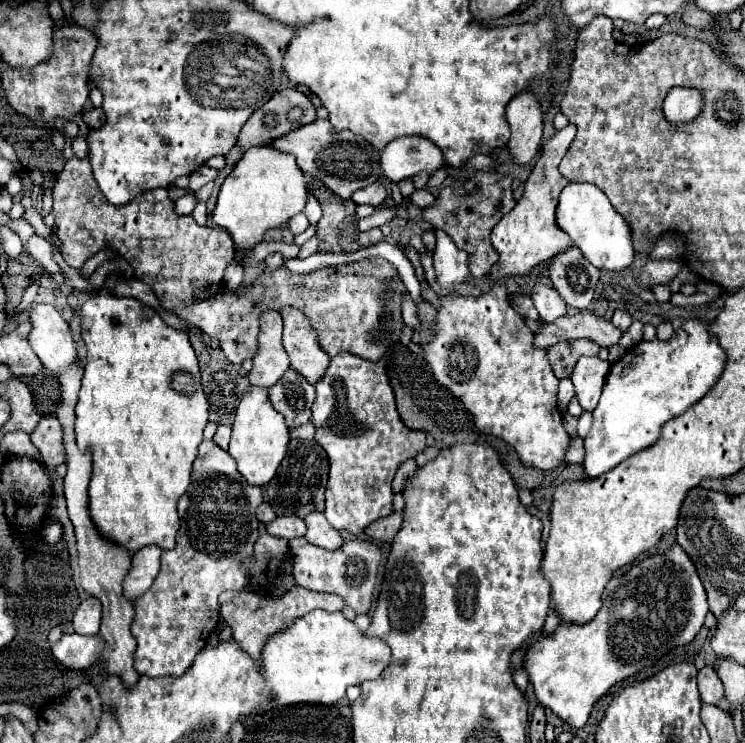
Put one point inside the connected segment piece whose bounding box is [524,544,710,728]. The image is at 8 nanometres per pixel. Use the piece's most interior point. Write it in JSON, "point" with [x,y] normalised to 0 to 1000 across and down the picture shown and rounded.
{"point":[877,818]}

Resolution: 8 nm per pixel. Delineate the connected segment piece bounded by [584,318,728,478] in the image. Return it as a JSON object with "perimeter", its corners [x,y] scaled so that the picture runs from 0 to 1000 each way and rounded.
{"perimeter":[[[934,428],[921,431],[905,447],[905,452],[894,460],[878,455],[872,460],[864,458],[864,460],[854,463],[851,468],[846,468],[835,485],[821,490],[819,503],[811,517],[811,525],[808,525],[808,533],[805,533],[805,541],[797,552],[797,573],[784,592],[787,641],[800,643],[800,641],[821,633],[824,627],[830,627],[848,611],[881,598],[886,592],[889,576],[897,565],[918,557],[918,552],[932,546],[932,541],[937,541],[956,525],[958,514],[972,501],[974,482],[977,482],[974,471],[966,466],[964,455],[953,447],[953,439]]]}

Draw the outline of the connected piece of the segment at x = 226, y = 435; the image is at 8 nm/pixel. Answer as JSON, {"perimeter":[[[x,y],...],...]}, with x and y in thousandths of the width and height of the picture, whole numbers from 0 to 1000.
{"perimeter":[[[298,571],[298,573],[293,573],[293,579],[290,579],[290,584],[287,584],[287,595],[298,603],[298,606],[303,606],[306,603],[306,592],[309,592],[309,573],[303,573],[303,571]]]}

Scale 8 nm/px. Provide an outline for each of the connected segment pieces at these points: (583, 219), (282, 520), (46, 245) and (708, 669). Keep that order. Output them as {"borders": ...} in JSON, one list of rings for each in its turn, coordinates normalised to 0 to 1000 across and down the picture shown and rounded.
{"borders":[[[[779,245],[762,248],[752,261],[752,272],[746,280],[746,299],[781,336],[784,347],[800,361],[835,363],[843,361],[854,347],[848,310],[843,299],[816,275],[811,258],[797,248],[779,248]]],[[[373,694],[362,705],[357,705],[357,713],[365,721],[389,727],[389,724],[397,724],[397,721],[408,721],[411,705],[408,705],[405,697],[397,697],[397,694]]],[[[43,318],[43,323],[38,323],[35,334],[38,334],[38,339],[40,339],[48,350],[54,350],[54,353],[64,361],[67,369],[78,369],[83,366],[83,361],[81,361],[78,353],[72,350],[70,328],[67,328],[64,323],[59,323],[59,320],[54,320],[54,318]]],[[[945,896],[937,904],[937,929],[940,929],[942,945],[948,945],[948,948],[964,948],[964,942],[972,937],[969,918],[964,913],[966,910],[961,907],[961,902],[956,896]]]]}

